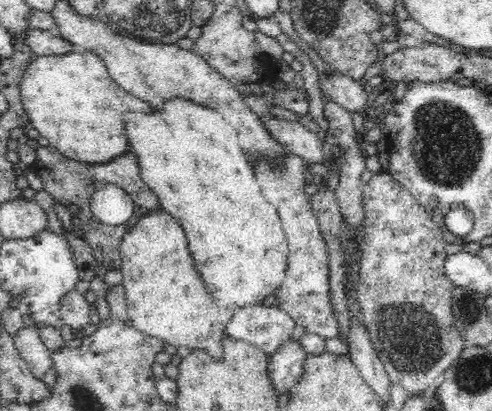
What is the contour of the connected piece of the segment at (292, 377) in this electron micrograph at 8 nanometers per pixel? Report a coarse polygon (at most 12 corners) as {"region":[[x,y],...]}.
{"region":[[291,339],[269,357],[276,394],[288,393],[308,355]]}

